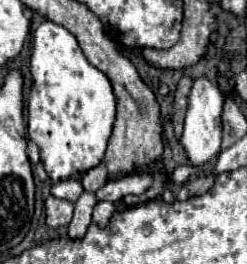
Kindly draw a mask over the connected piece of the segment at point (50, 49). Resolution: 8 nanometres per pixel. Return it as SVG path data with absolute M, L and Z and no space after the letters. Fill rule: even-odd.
M44 20L34 32L30 74L28 136L38 144L50 180L66 180L76 172L98 166L104 158L116 116L116 100L106 74L86 60L76 38L64 26L50 20Z

